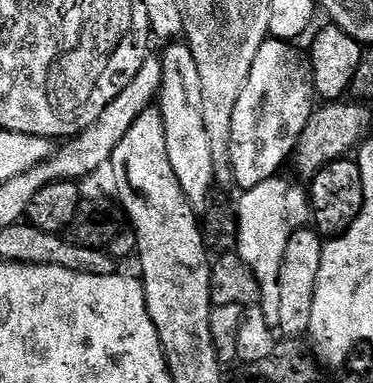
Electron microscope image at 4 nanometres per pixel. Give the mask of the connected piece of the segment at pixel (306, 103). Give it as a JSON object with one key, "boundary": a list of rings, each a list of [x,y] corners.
{"boundary":[[[270,37],[259,48],[255,56],[255,64],[251,64],[251,72],[235,108],[231,111],[233,118],[229,122],[229,166],[233,169],[233,178],[241,185],[242,191],[255,188],[278,173],[277,165],[288,154],[292,155],[297,148],[301,134],[307,128],[309,118],[315,109],[315,87],[311,81],[311,70],[307,58],[296,50],[289,40]]]}

